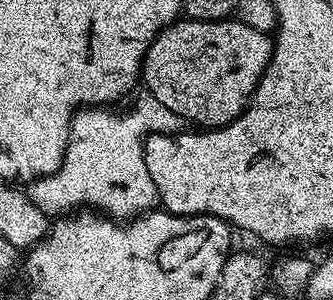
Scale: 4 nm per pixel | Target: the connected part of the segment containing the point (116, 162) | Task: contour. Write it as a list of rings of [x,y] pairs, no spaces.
[[[150,93],[142,94],[134,96],[135,104],[132,105],[131,111],[125,112],[124,115],[118,115],[115,109],[108,109],[103,105],[84,107],[76,111],[71,118],[71,140],[67,142],[63,164],[52,175],[37,179],[30,184],[31,202],[37,204],[38,207],[50,209],[52,212],[53,210],[63,211],[59,213],[88,207],[116,221],[137,219],[152,210],[159,203],[159,194],[153,185],[153,177],[149,177],[149,165],[145,165],[144,142],[149,133],[174,135],[182,132],[185,120],[177,113],[173,113],[173,109],[165,109],[165,105],[157,101],[157,97],[153,97]]]

